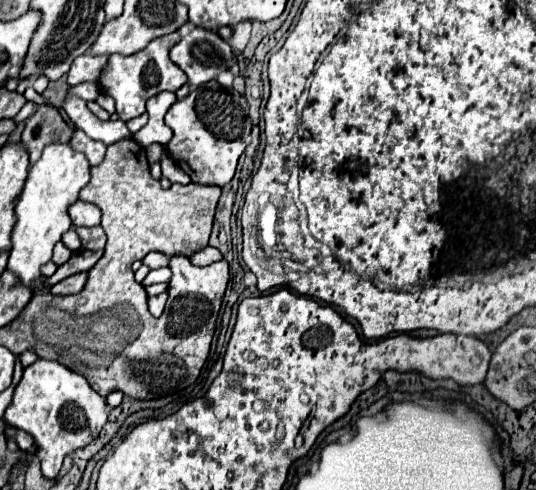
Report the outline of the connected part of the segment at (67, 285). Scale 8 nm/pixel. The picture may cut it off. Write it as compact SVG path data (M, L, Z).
M86 272L80 274L80 276L68 276L62 282L54 284L50 288L50 292L52 294L78 294L86 286L86 280L88 280L88 274Z

